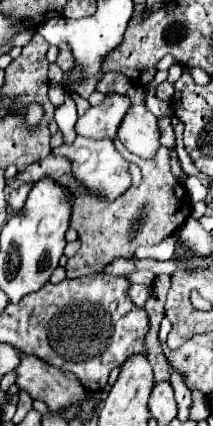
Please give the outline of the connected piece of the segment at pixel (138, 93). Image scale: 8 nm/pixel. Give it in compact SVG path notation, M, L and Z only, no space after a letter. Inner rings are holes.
M131 85L125 93L131 97L131 109L119 125L117 139L135 155L151 159L159 149L159 129L155 115L145 107L145 89Z

